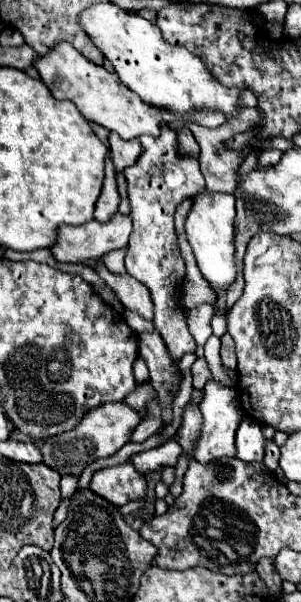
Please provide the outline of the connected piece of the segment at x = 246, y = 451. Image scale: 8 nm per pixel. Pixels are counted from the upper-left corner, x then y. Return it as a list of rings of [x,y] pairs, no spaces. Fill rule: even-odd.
[[[246,415],[242,417],[236,429],[236,449],[238,449],[236,457],[246,463],[258,463],[264,459],[262,427]]]

